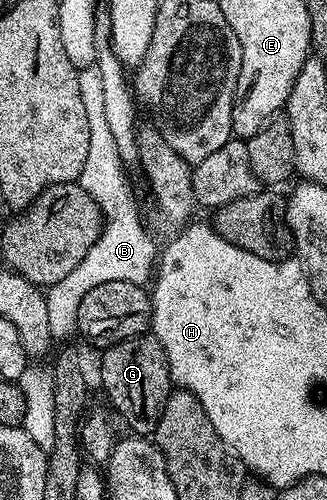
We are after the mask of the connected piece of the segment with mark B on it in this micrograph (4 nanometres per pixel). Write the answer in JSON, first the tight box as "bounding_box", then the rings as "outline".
{"bounding_box":[46,116,158,339],"outline":[[[89,116],[90,149],[86,154],[86,163],[77,178],[80,187],[95,200],[101,211],[103,226],[98,240],[91,245],[90,251],[82,258],[77,268],[64,276],[58,284],[47,289],[46,310],[50,316],[50,332],[53,339],[68,338],[77,333],[78,307],[83,296],[93,288],[106,283],[138,283],[145,285],[152,276],[158,248],[146,234],[141,224],[128,219],[128,208],[136,204],[134,190],[124,172],[124,160],[117,150],[115,138],[110,132],[106,118]]]}

